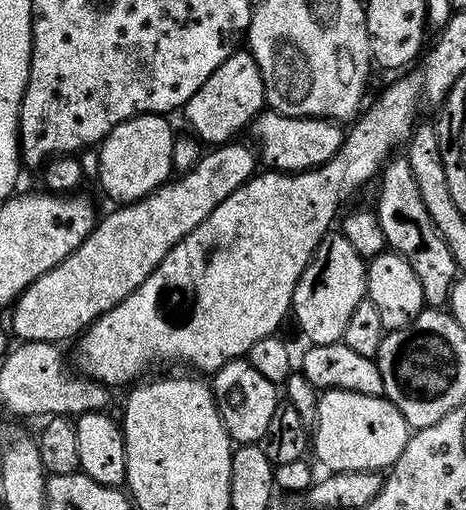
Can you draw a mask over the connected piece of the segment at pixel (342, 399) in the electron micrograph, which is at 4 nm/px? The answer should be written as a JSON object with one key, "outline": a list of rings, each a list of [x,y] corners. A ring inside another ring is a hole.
{"outline":[[[331,388],[320,393],[317,424],[311,432],[311,448],[312,451],[317,451],[318,458],[326,464],[329,472],[346,472],[347,470],[375,472],[393,467],[399,454],[403,454],[410,435],[411,429],[403,418],[403,414],[384,396],[368,396]]]}

